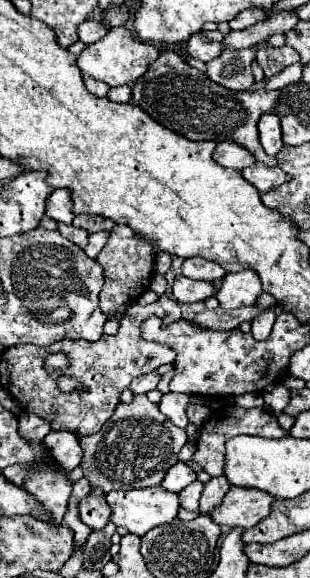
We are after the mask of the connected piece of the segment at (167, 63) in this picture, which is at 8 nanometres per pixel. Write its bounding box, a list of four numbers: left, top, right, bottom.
[132,50,280,166]

